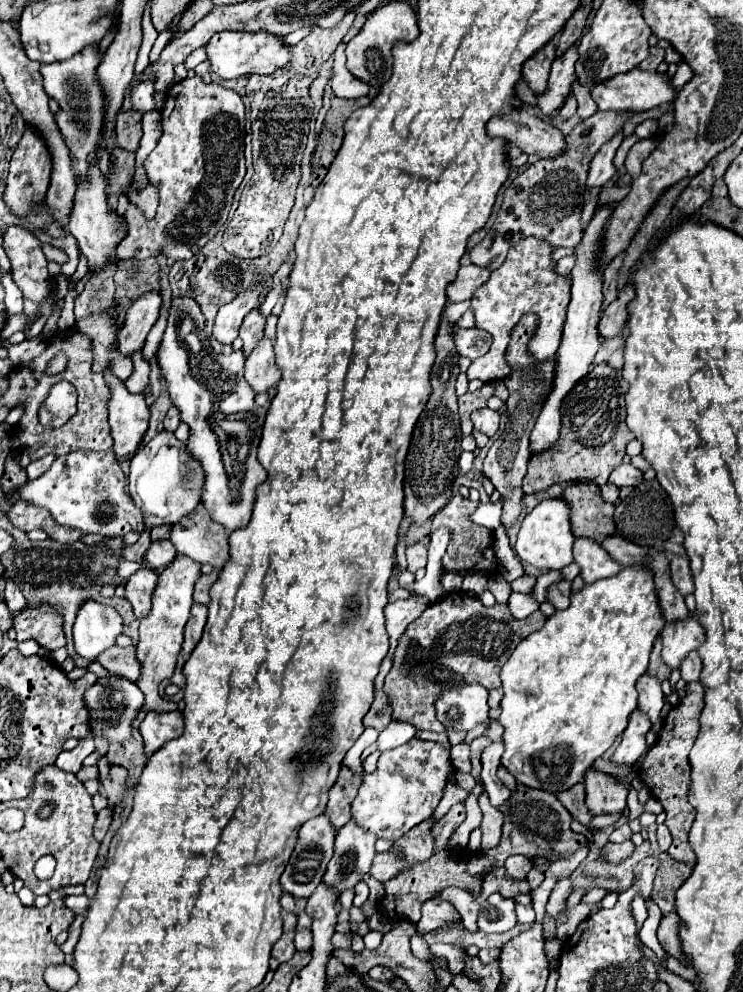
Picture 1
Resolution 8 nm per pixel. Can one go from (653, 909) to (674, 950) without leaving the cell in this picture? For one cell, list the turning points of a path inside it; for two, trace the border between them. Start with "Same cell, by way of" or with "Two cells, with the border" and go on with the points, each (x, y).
Two cells, with the border (664, 914), (662, 922), (660, 923), (660, 926), (658, 926), (657, 935), (658, 940), (662, 945), (662, 948), (666, 950), (668, 955)

